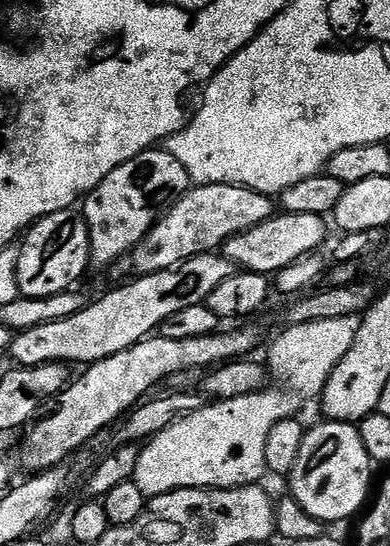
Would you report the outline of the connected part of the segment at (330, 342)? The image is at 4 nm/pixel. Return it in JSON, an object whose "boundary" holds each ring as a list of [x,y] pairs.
{"boundary":[[[343,316],[330,318],[326,322],[306,322],[285,327],[284,333],[272,344],[268,352],[266,367],[284,388],[265,386],[261,392],[246,394],[242,398],[216,400],[210,402],[198,414],[190,414],[190,418],[182,418],[174,422],[174,426],[166,426],[162,434],[147,441],[140,448],[140,457],[134,477],[136,484],[144,492],[145,497],[161,496],[179,488],[241,488],[247,484],[260,484],[266,476],[264,459],[266,458],[266,438],[270,430],[278,426],[278,422],[291,420],[307,400],[312,400],[323,393],[333,370],[342,362],[346,350],[354,342],[360,329],[360,316]]]}

